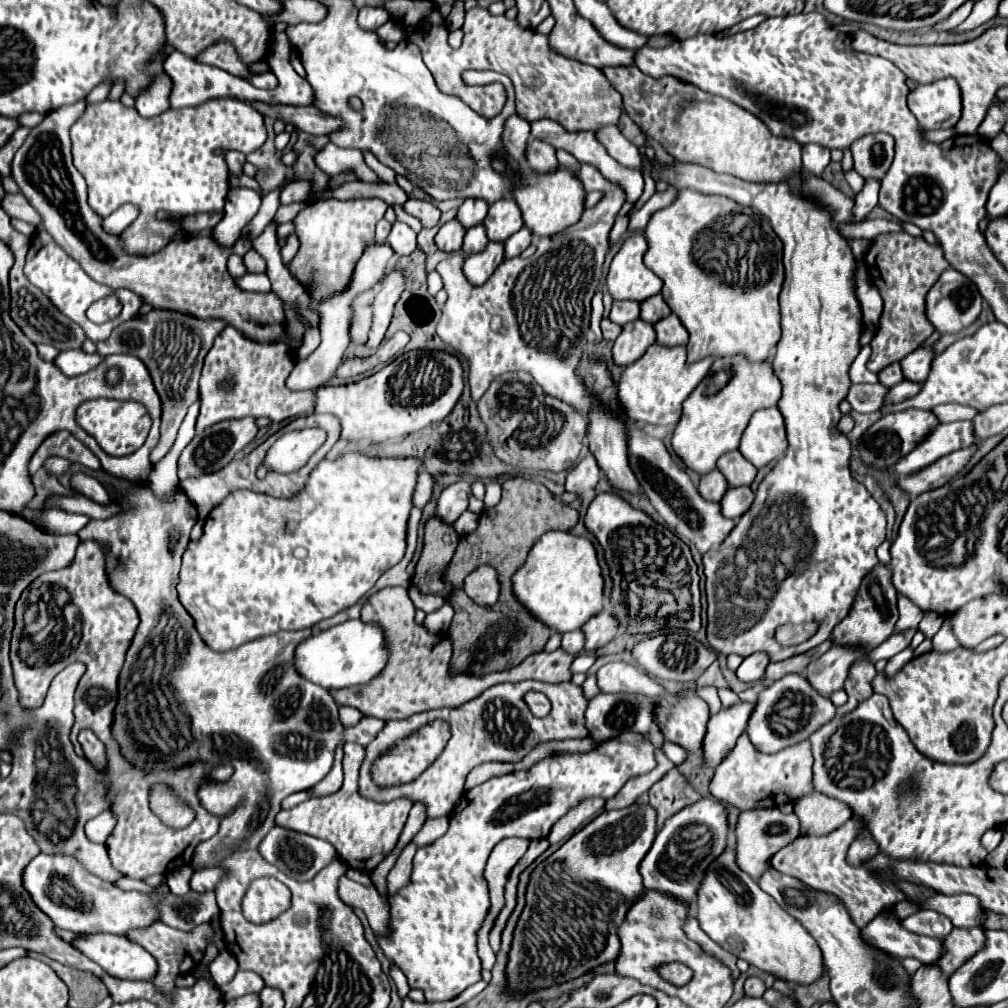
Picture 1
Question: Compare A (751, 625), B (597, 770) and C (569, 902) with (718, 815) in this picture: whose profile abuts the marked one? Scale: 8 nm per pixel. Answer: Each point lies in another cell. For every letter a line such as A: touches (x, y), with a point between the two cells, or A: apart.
A: apart
B: apart
C: touches (643, 858)

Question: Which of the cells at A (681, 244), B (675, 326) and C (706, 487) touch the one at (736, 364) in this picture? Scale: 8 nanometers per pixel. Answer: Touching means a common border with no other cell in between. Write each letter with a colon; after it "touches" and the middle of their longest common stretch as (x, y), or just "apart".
A: touches (739, 353)
B: apart
C: touches (708, 472)

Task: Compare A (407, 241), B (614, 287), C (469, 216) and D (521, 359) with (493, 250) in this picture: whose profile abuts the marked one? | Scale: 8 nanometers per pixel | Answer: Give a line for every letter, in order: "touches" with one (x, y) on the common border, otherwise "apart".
A: apart
B: apart
C: apart
D: touches (469, 279)

